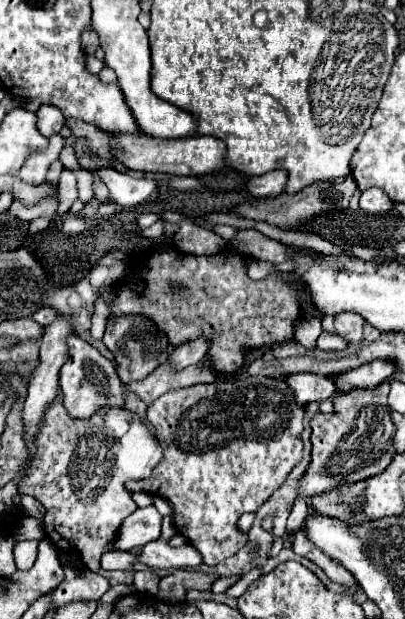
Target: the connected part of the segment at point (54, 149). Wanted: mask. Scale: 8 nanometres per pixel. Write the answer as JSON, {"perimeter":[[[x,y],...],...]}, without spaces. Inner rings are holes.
{"perimeter":[[[50,135],[48,137],[48,147],[44,151],[38,151],[38,153],[30,155],[26,159],[26,163],[22,165],[22,169],[18,173],[20,179],[24,183],[28,183],[28,185],[42,185],[50,163],[58,159],[64,143],[66,143],[66,139],[62,135]]]}

